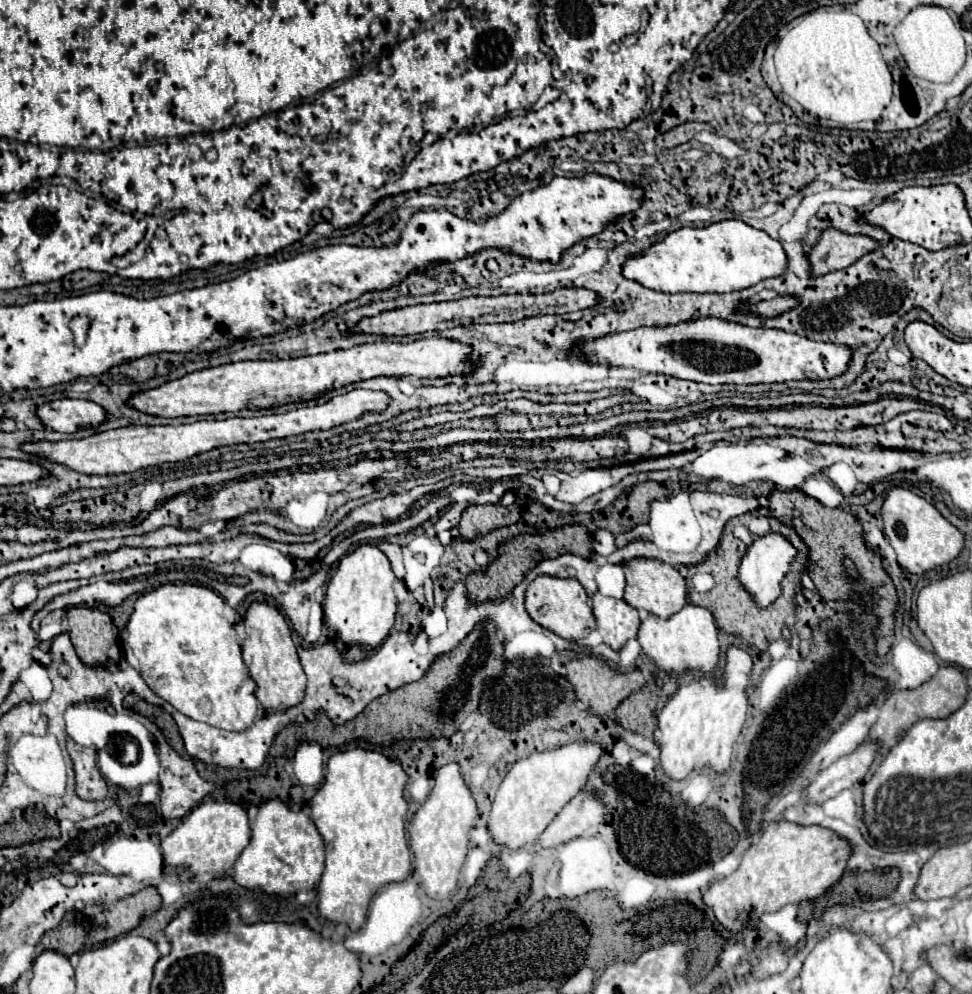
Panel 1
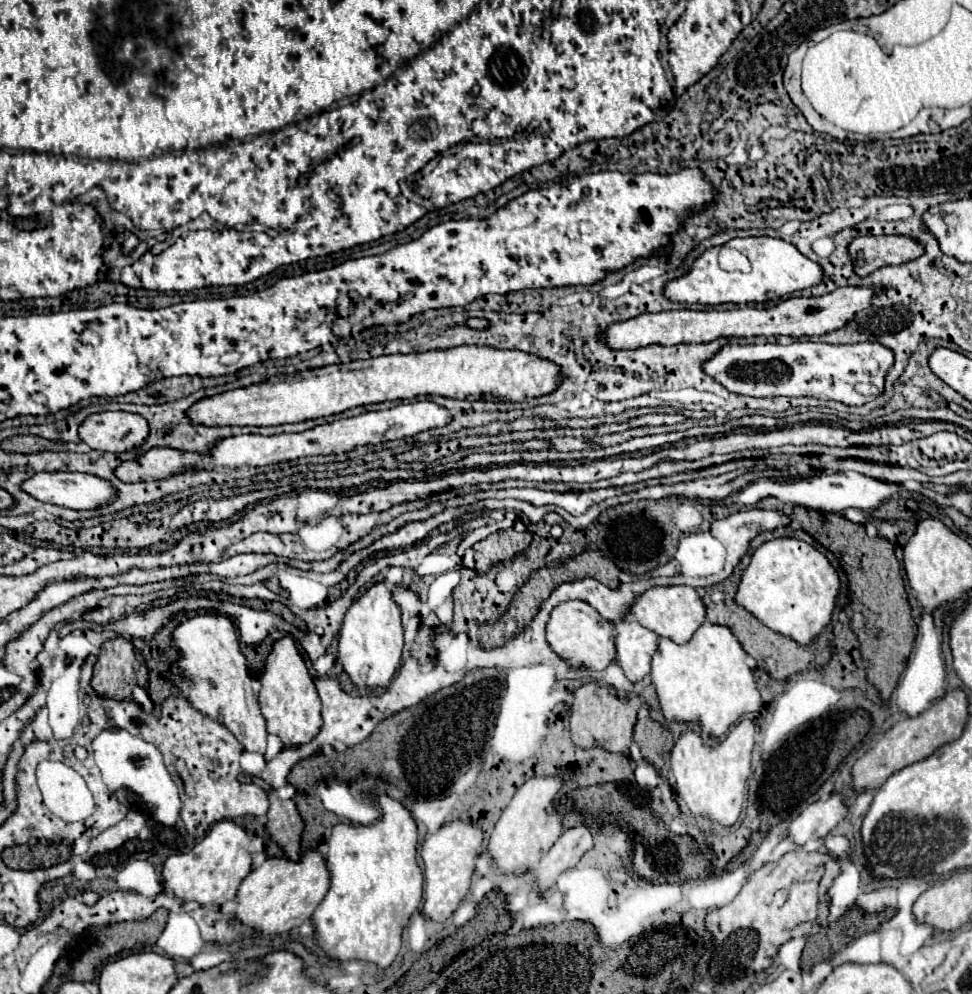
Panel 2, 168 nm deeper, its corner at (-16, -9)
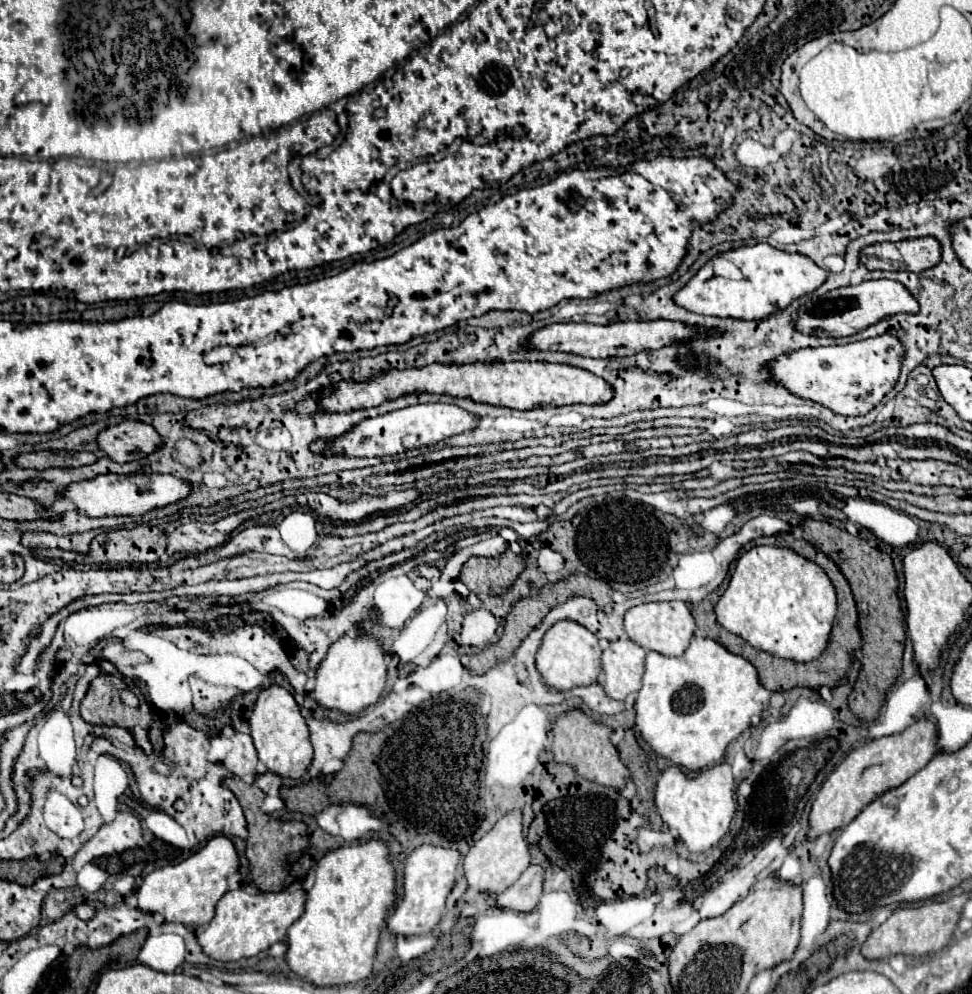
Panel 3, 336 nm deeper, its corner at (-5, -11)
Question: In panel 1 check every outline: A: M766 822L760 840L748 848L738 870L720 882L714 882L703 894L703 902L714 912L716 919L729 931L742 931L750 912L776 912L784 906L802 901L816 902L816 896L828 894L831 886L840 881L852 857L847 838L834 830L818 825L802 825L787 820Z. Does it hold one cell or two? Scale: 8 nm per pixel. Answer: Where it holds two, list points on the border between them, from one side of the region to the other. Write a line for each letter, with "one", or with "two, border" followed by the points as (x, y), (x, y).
A: one

